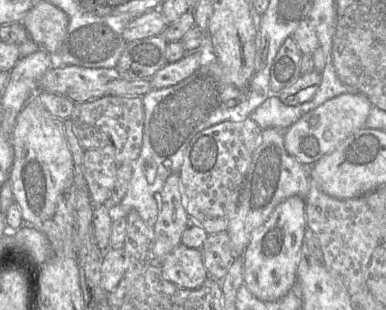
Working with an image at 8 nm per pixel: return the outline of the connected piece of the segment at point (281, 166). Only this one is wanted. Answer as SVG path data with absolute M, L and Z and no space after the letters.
M264 129L260 145L253 154L236 212L227 227L235 257L243 255L252 232L269 218L279 203L291 196L306 199L309 188L309 167L303 165L287 152L284 146L284 130Z

